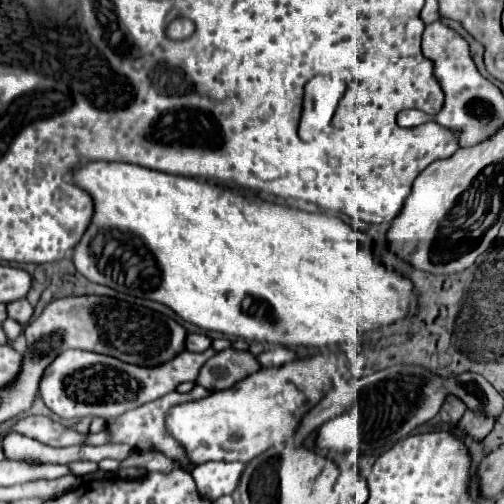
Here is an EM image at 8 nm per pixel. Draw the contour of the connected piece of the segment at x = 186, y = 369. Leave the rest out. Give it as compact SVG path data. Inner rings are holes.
M208 348L206 352L200 352L200 354L184 350L170 362L144 368L144 366L126 364L118 358L96 354L96 352L66 350L58 354L56 360L44 370L40 380L40 396L44 404L60 418L100 416L104 420L110 420L146 402L162 398L164 394L176 390L176 386L182 382L194 382L198 376L198 370L214 354L216 354L214 348Z

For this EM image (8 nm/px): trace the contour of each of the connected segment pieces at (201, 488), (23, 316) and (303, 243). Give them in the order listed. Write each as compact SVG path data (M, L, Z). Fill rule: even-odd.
M204 462L194 466L192 478L196 482L196 488L204 498L216 500L224 494L232 494L234 486L238 484L238 478L244 470L244 464L240 462Z
M26 298L8 304L8 318L16 320L16 322L22 324L22 326L28 324L28 320L32 318L32 314L34 314L34 308L30 306L30 302L28 302Z
M88 162L86 166L74 170L74 182L86 192L90 192L94 200L94 214L92 222L86 228L86 234L80 238L78 246L74 246L74 266L76 270L86 276L94 284L104 284L112 290L126 292L138 298L156 300L160 304L166 304L172 308L180 318L186 322L192 322L204 330L216 330L228 336L240 336L244 340L258 340L266 344L280 344L280 346L328 346L328 344L344 344L348 340L354 340L360 332L376 330L380 326L392 324L394 320L400 320L410 314L414 308L414 286L410 280L406 280L402 274L392 272L378 264L374 260L374 254L370 250L370 238L366 234L360 234L352 230L350 224L342 222L336 216L328 216L324 212L304 212L296 208L286 208L274 202L266 200L248 200L242 194L236 194L232 190L226 192L224 186L200 182L196 178L186 176L174 176L166 172L156 172L144 166L136 164L124 164L124 162Z

